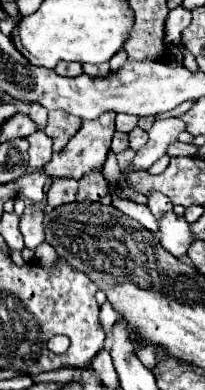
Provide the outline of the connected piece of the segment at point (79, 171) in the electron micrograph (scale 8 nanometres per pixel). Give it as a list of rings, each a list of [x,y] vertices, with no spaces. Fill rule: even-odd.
[[[104,112],[96,120],[84,122],[76,138],[68,144],[66,152],[52,156],[52,162],[46,164],[44,174],[68,176],[78,180],[80,176],[84,176],[84,172],[92,168],[102,168],[106,152],[110,150],[112,136],[116,132],[114,118],[116,112]]]

